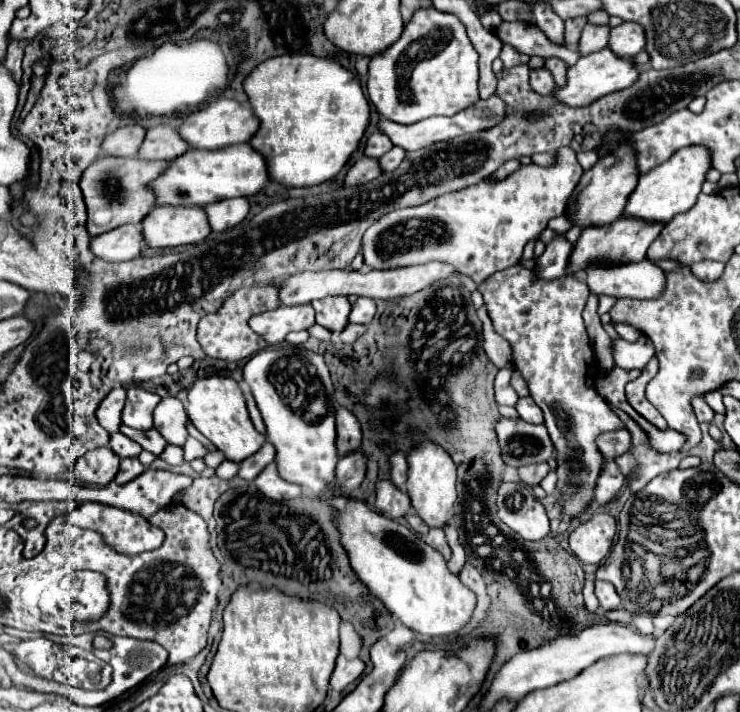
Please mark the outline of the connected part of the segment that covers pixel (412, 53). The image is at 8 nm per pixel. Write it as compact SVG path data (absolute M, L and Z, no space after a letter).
M419 10L393 50L377 54L369 62L367 92L377 112L393 122L419 122L429 116L453 116L479 100L477 52L465 28L451 14Z

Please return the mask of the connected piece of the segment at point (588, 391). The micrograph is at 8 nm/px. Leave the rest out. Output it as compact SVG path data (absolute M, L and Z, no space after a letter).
M511 266L505 270L499 270L497 274L491 274L485 278L485 282L479 284L479 290L483 294L485 306L489 310L489 316L493 320L493 326L497 334L507 338L513 350L513 364L525 378L529 392L537 406L545 414L545 426L549 430L549 436L555 444L555 458L557 458L557 486L555 486L555 498L561 512L565 512L569 518L581 518L595 502L595 484L601 476L601 470L605 466L605 456L597 448L597 438L603 432L625 428L621 418L611 410L611 406L605 402L605 398L597 392L597 376L599 364L595 360L595 352L583 322L583 310L587 304L587 298L591 294L585 280L567 274L557 280L545 282L543 278L537 278L533 270Z

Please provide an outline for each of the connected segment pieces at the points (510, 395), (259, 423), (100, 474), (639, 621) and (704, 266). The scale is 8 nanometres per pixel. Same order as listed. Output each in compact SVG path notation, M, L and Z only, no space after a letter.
M501 368L495 376L495 400L497 400L497 404L503 404L503 406L515 406L517 404L519 396L511 388L509 380L511 380L511 372L507 368Z
M239 382L239 386L241 386L243 394L245 394L245 400L247 400L247 410L249 410L249 416L251 416L251 420L253 420L253 426L255 426L261 434L265 434L267 430L265 430L265 424L263 424L263 418L261 418L261 414L259 414L259 410L257 410L257 406L255 406L255 400L253 400L253 394L251 394L249 386L247 386L245 382Z
M101 446L95 450L89 450L85 456L81 456L75 462L75 476L77 480L85 484L97 484L105 486L109 484L119 470L119 456L109 450L109 446Z
M635 616L633 624L635 624L635 628L637 628L641 634L647 634L647 636L651 634L651 636L655 636L655 626L653 626L653 622L651 622L649 616Z
M705 260L705 262L699 262L697 266L691 266L691 272L699 280L703 280L703 282L713 282L713 280L721 278L723 264L721 262L709 262L709 260Z

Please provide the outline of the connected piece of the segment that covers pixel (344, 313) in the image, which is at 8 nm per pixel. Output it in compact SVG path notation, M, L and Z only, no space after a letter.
M327 296L313 302L313 308L317 312L317 324L333 332L341 332L349 322L347 320L351 312L349 296Z

